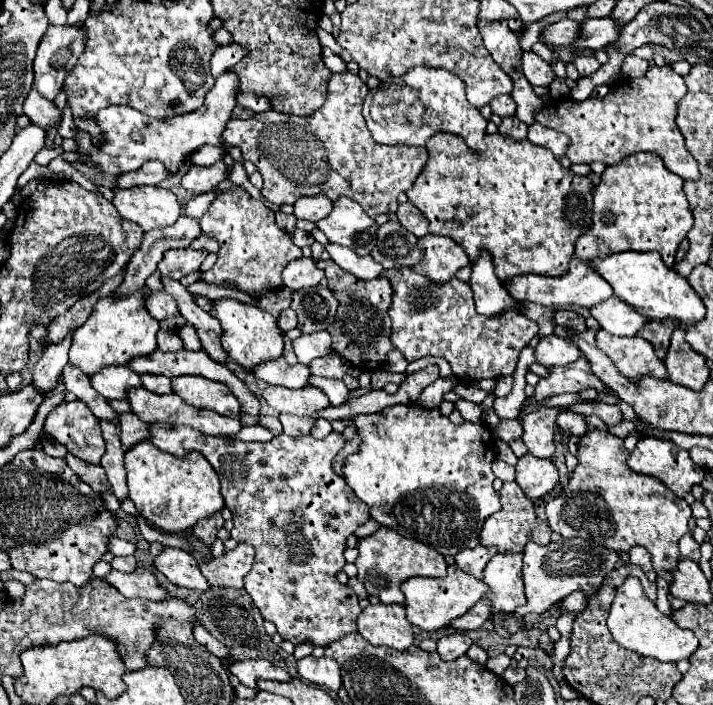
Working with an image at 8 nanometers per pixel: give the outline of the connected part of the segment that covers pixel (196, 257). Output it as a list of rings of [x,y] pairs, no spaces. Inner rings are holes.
[[[193,248],[167,250],[163,260],[159,262],[159,272],[169,278],[181,280],[183,276],[199,270],[205,256],[207,256],[207,250],[193,250]]]

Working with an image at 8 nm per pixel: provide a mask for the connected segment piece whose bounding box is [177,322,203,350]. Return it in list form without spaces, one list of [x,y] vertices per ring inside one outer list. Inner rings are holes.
[[[187,322],[183,328],[179,328],[177,334],[179,334],[179,338],[183,340],[183,348],[185,348],[185,350],[201,350],[201,348],[203,348],[203,346],[201,346],[201,340],[197,338],[197,332],[193,330],[193,326],[189,326],[189,322]]]

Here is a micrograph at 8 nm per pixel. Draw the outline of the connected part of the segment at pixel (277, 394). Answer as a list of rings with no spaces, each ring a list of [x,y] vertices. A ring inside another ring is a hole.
[[[267,386],[263,392],[263,398],[279,414],[287,412],[287,414],[309,416],[309,418],[315,418],[317,414],[321,414],[325,408],[331,406],[323,390],[315,386],[305,386],[301,390],[289,390],[283,386]]]

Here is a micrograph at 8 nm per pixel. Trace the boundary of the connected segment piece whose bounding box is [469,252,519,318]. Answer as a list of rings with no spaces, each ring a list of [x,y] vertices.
[[[489,252],[479,254],[479,260],[473,264],[469,282],[473,286],[475,306],[479,314],[493,318],[497,314],[503,314],[505,310],[519,310],[519,302],[499,282]]]

